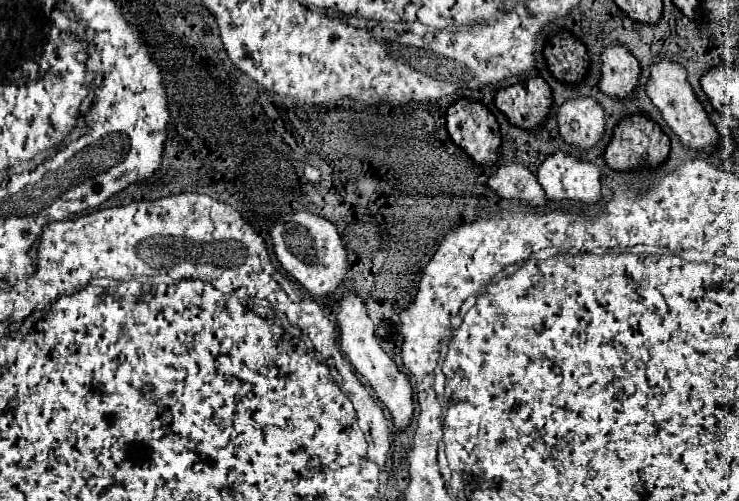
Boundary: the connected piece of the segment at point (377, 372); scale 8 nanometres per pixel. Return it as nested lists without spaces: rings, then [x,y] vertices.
[[[349,292],[341,300],[341,306],[339,306],[339,312],[337,312],[337,322],[339,322],[339,328],[341,328],[341,350],[347,354],[347,358],[355,366],[355,370],[369,382],[369,386],[375,390],[377,398],[391,412],[395,432],[403,432],[411,424],[411,418],[413,418],[411,382],[403,372],[399,372],[397,364],[383,352],[383,348],[375,340],[373,322],[367,316],[367,308],[365,308],[363,300],[355,292]]]

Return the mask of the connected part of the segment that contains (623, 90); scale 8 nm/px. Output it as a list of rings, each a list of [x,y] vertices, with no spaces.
[[[609,46],[603,50],[603,70],[599,88],[603,94],[629,100],[639,84],[641,66],[625,46]]]

